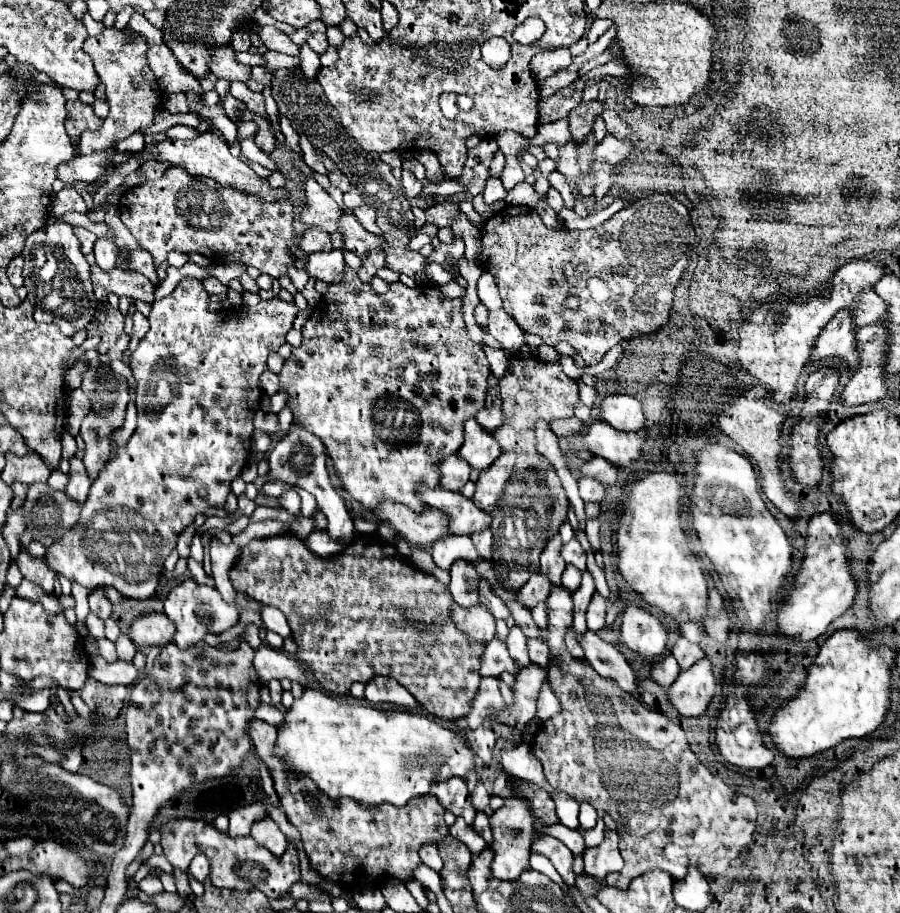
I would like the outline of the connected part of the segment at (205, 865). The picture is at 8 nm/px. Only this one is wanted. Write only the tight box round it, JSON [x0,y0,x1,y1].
[189,854,209,882]

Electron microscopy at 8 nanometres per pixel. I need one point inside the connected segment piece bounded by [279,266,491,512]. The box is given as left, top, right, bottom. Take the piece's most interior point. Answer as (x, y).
(411, 342)

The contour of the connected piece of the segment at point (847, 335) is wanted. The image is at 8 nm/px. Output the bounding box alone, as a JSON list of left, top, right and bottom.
[807,310,859,372]

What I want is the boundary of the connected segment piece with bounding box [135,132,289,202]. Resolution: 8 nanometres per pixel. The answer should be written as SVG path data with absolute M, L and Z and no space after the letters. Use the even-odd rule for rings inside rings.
M205 132L193 140L163 140L159 144L147 144L141 152L135 154L137 158L145 158L145 160L169 160L173 166L181 166L185 168L191 176L207 176L207 178L213 178L215 182L219 182L221 186L235 186L243 192L249 192L249 194L257 194L269 202L273 200L279 200L279 198L289 198L289 192L285 188L279 188L279 190L271 190L267 186L267 180L259 178L243 160L235 158L231 152L229 152L229 146L219 138L219 136L213 136L211 132Z

